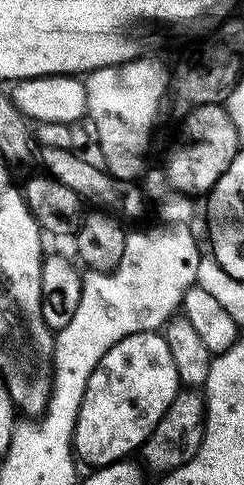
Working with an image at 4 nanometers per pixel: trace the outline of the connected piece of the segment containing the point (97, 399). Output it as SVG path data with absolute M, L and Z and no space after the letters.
M159 331L134 333L113 343L87 379L83 389L83 398L79 404L79 414L75 420L73 453L87 467L108 465L114 461L122 461L147 442L147 437L157 427L165 411L173 403L175 394L180 392L181 382L177 375L177 367L173 363L173 355L167 346L166 336Z

